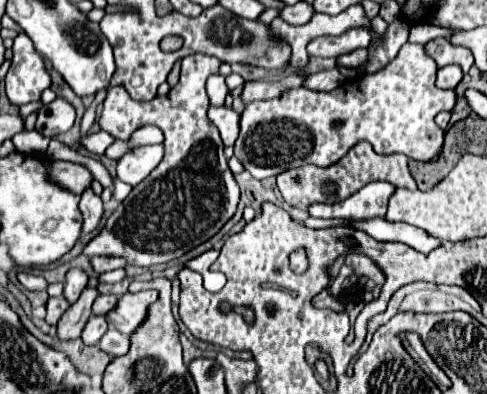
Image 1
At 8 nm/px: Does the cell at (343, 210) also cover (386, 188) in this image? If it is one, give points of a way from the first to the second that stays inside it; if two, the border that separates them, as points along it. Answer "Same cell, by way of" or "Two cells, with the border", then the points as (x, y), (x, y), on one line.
Same cell, by way of (347, 208)

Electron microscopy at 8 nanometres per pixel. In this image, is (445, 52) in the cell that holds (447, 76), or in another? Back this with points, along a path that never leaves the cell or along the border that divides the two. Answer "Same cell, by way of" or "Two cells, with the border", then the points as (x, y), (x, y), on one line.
Two cells, with the border (440, 67), (449, 64), (456, 64), (457, 66), (461, 66), (461, 68), (465, 70)

